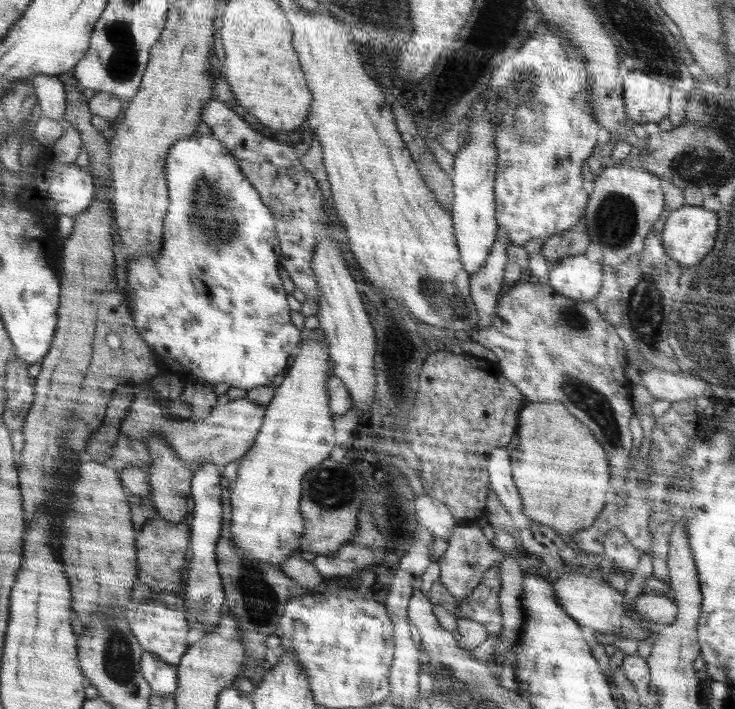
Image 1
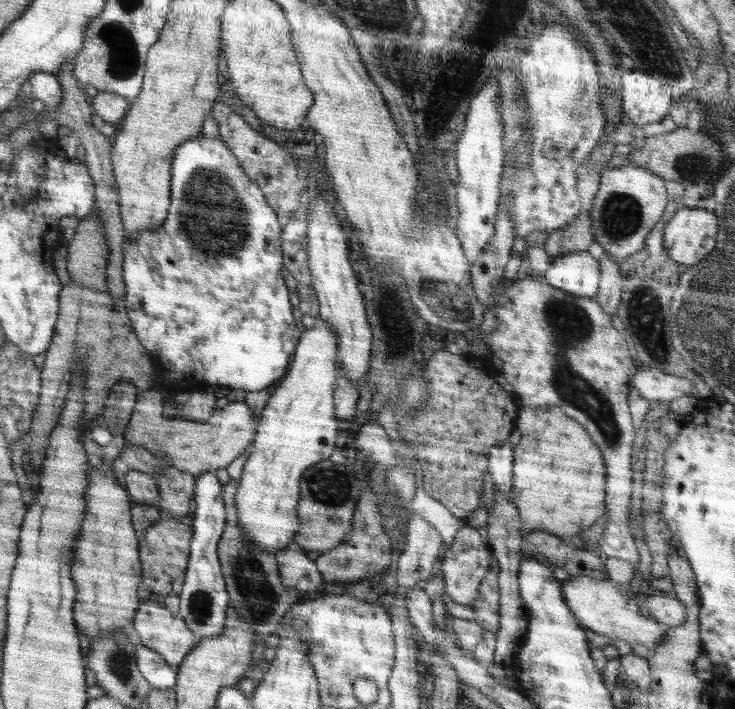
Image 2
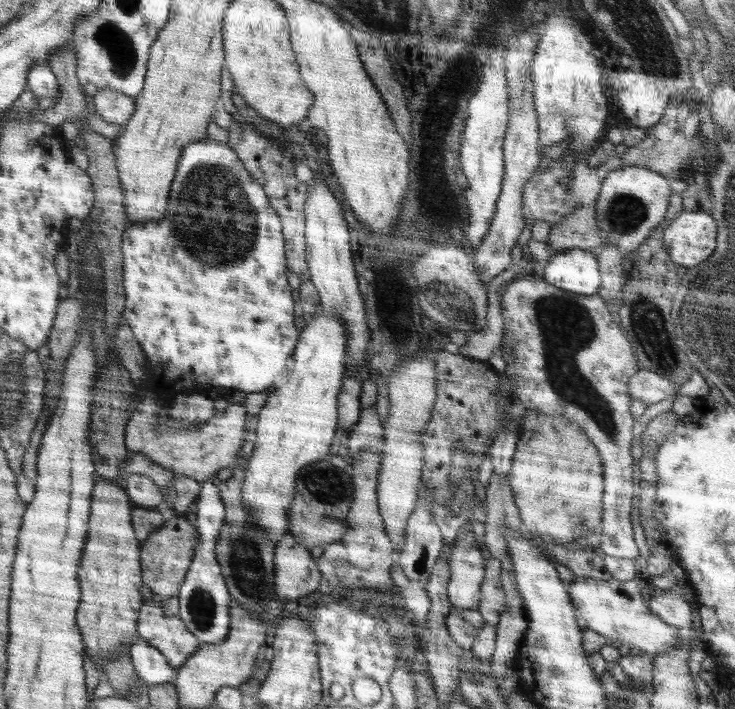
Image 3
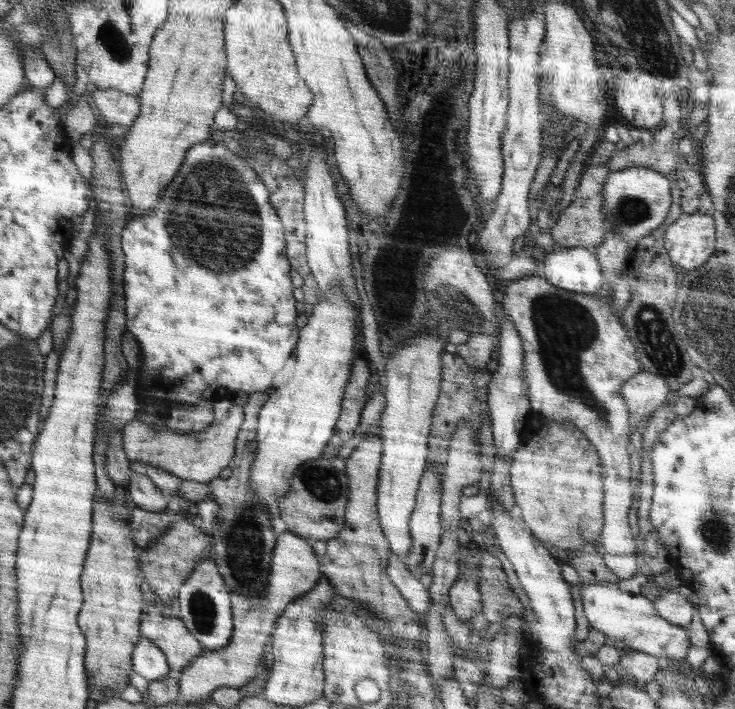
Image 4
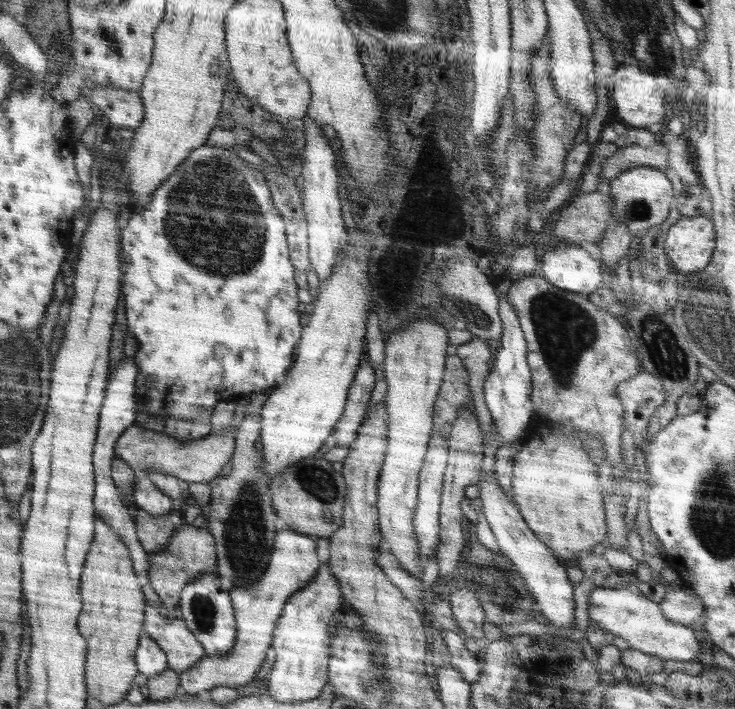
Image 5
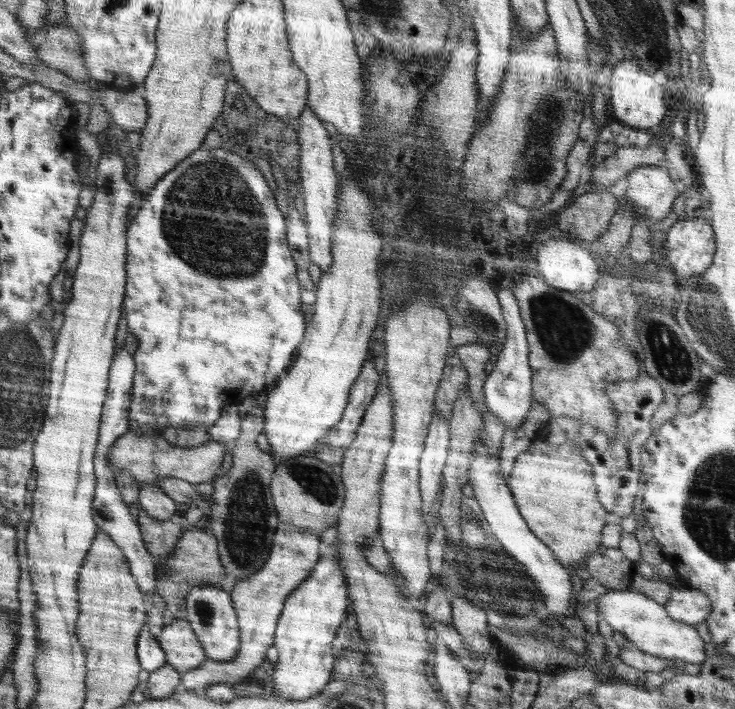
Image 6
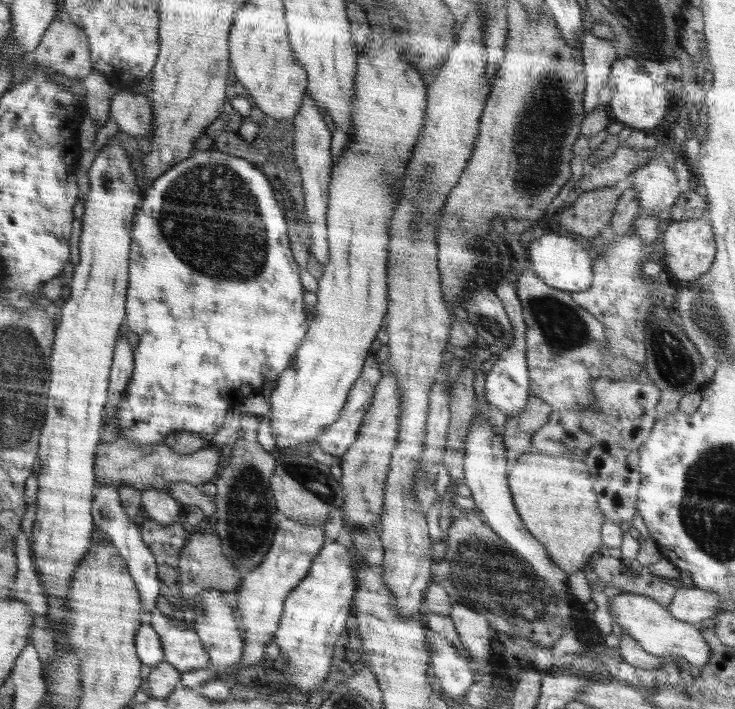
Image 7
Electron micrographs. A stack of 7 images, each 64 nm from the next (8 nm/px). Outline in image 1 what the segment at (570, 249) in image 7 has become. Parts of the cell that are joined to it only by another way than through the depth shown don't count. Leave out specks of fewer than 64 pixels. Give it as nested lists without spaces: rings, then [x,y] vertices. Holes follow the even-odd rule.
[[[585,254],[566,257],[549,269],[547,283],[574,302],[590,302],[600,292],[603,267],[600,262],[591,262]]]

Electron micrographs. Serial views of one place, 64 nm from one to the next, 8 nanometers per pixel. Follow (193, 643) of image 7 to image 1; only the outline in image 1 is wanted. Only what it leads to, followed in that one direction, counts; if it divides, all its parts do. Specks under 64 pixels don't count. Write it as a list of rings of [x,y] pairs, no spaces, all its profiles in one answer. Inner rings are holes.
[[[153,599],[148,603],[133,607],[133,615],[130,626],[133,626],[134,634],[141,643],[142,650],[154,654],[168,664],[177,666],[188,648],[186,637],[189,624],[183,609],[177,605],[171,607],[160,599]]]

